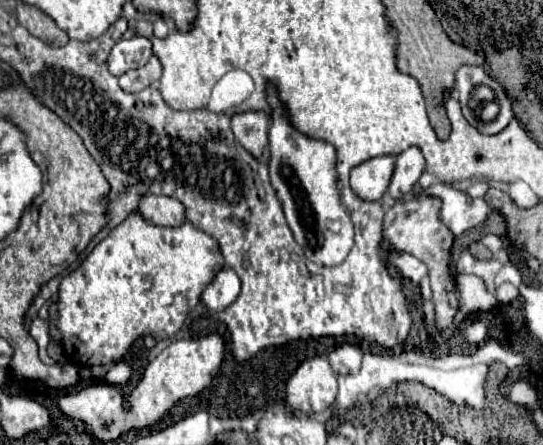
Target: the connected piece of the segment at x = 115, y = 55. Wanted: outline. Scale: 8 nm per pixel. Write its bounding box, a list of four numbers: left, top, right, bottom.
[108,36,152,76]

